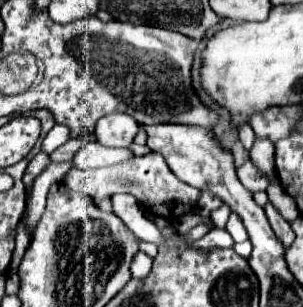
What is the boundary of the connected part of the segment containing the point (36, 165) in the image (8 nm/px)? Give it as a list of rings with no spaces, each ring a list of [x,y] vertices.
[[[37,153],[31,161],[29,161],[29,165],[27,165],[27,171],[25,171],[25,185],[27,185],[27,189],[31,189],[31,183],[33,183],[33,179],[45,169],[49,165],[49,155],[47,153]]]

